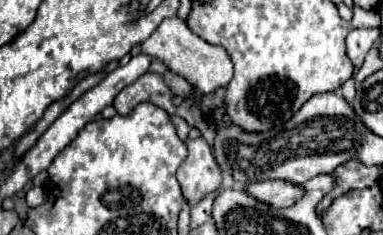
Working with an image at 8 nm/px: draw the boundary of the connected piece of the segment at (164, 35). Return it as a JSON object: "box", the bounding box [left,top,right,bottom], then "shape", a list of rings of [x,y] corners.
{"box":[141,17,233,93],"shape":[[[179,17],[165,19],[157,27],[157,31],[147,39],[147,43],[141,45],[141,51],[147,53],[149,57],[161,59],[171,71],[185,77],[195,87],[195,93],[211,93],[213,89],[227,85],[233,77],[233,65],[231,59],[227,57],[227,51],[223,47],[209,45],[201,37],[197,37]]]}

